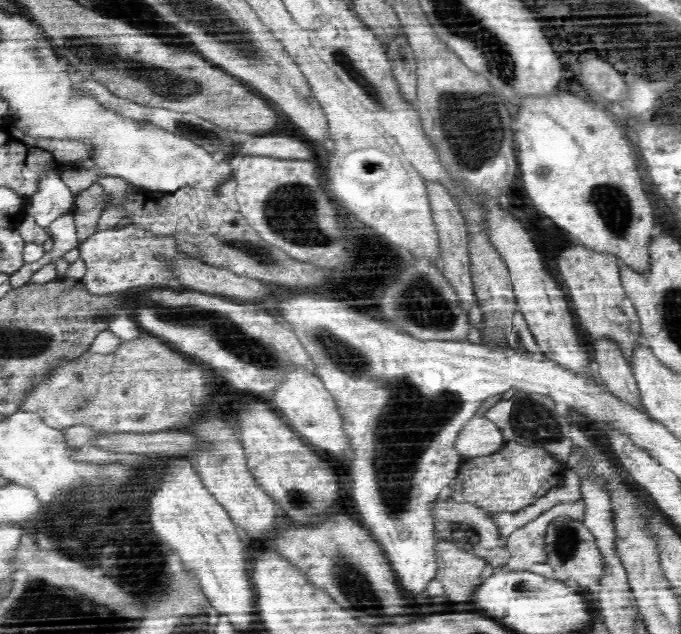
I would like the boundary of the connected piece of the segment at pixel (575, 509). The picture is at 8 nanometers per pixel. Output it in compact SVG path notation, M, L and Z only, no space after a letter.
M582 499L576 502L563 502L552 506L524 526L517 528L506 539L505 547L509 559L505 562L505 571L528 571L532 564L547 562L545 534L547 526L556 517L567 516L580 521L584 518L585 504Z

